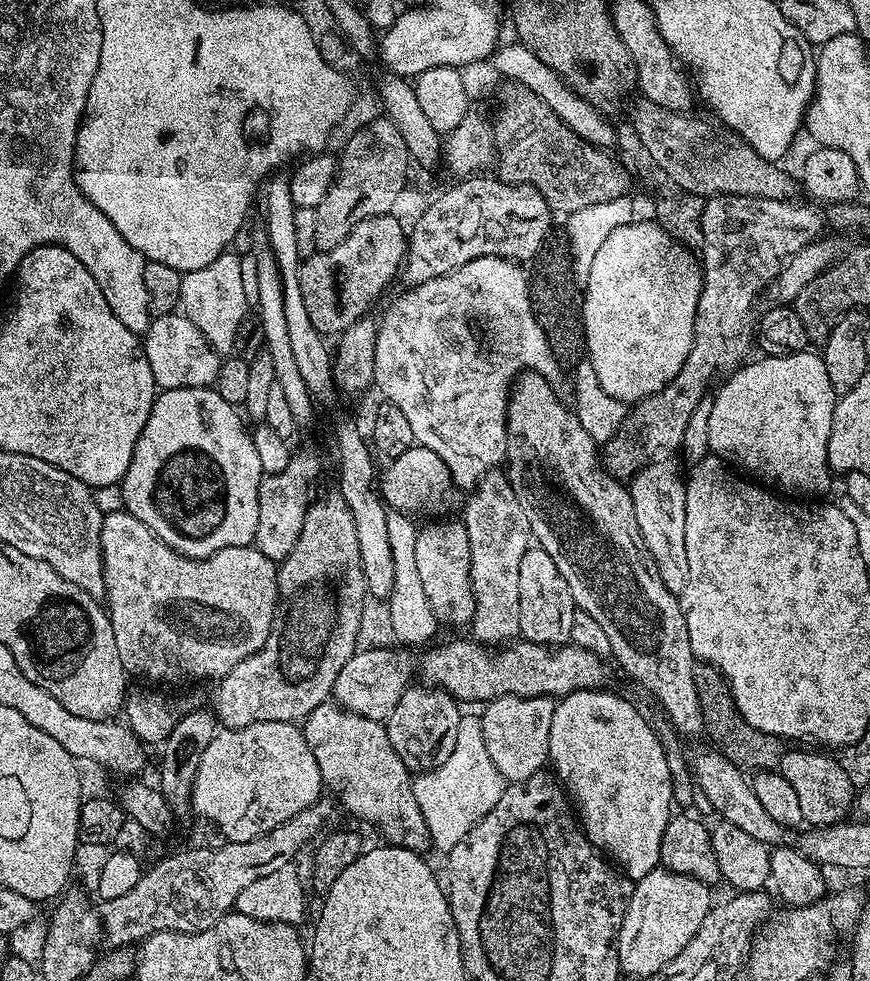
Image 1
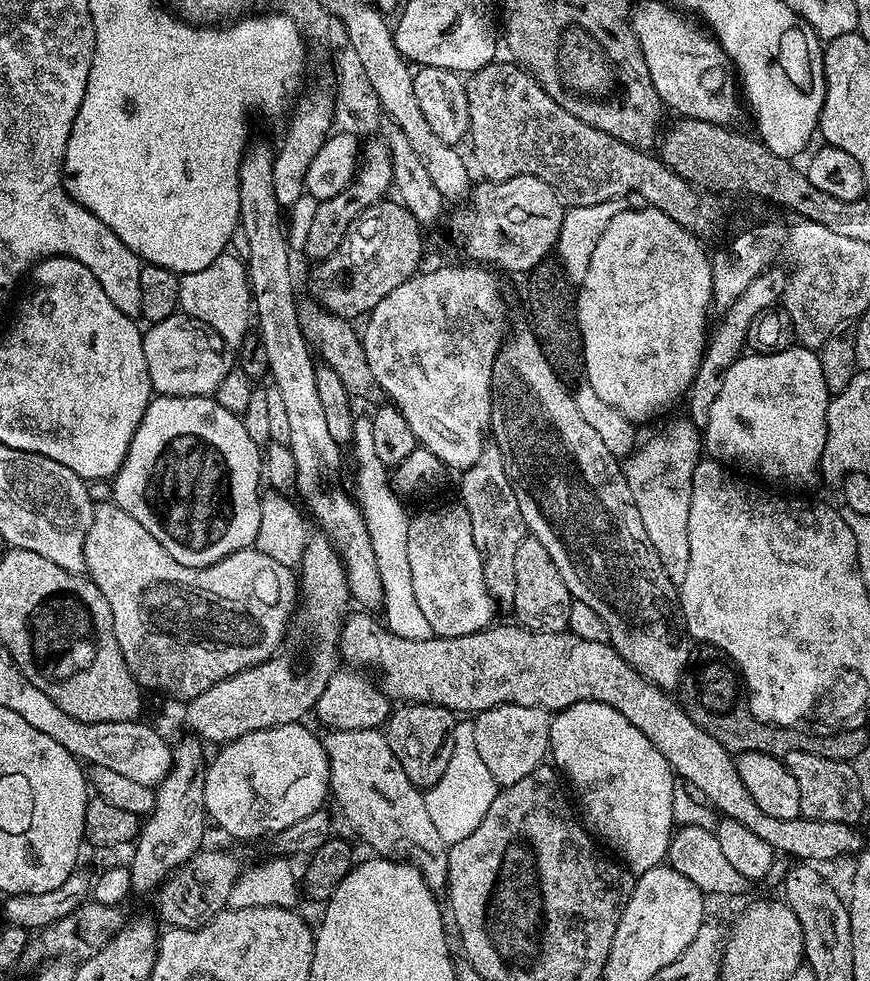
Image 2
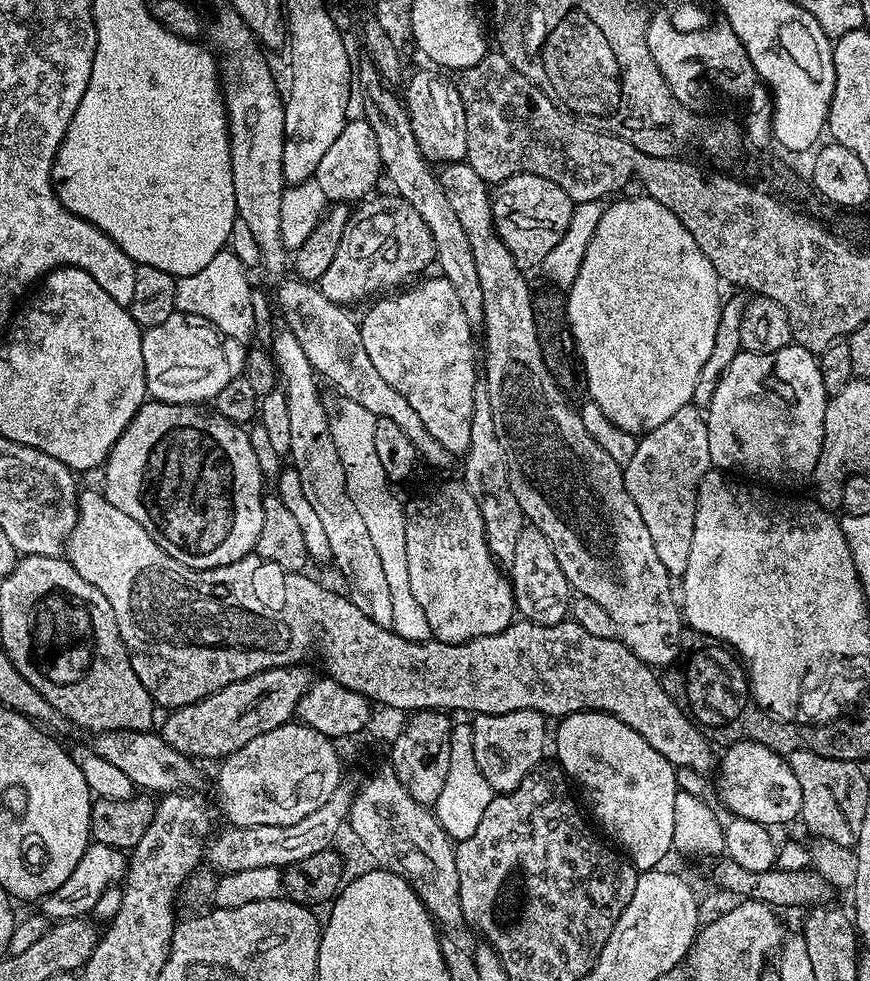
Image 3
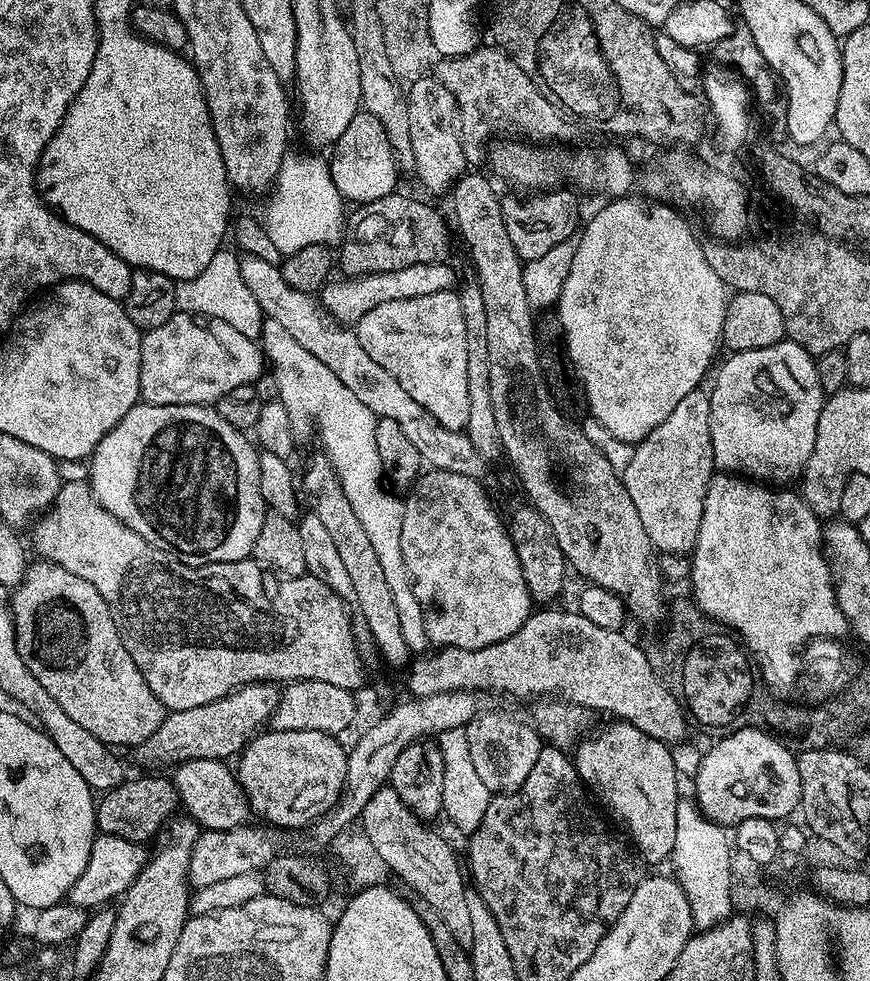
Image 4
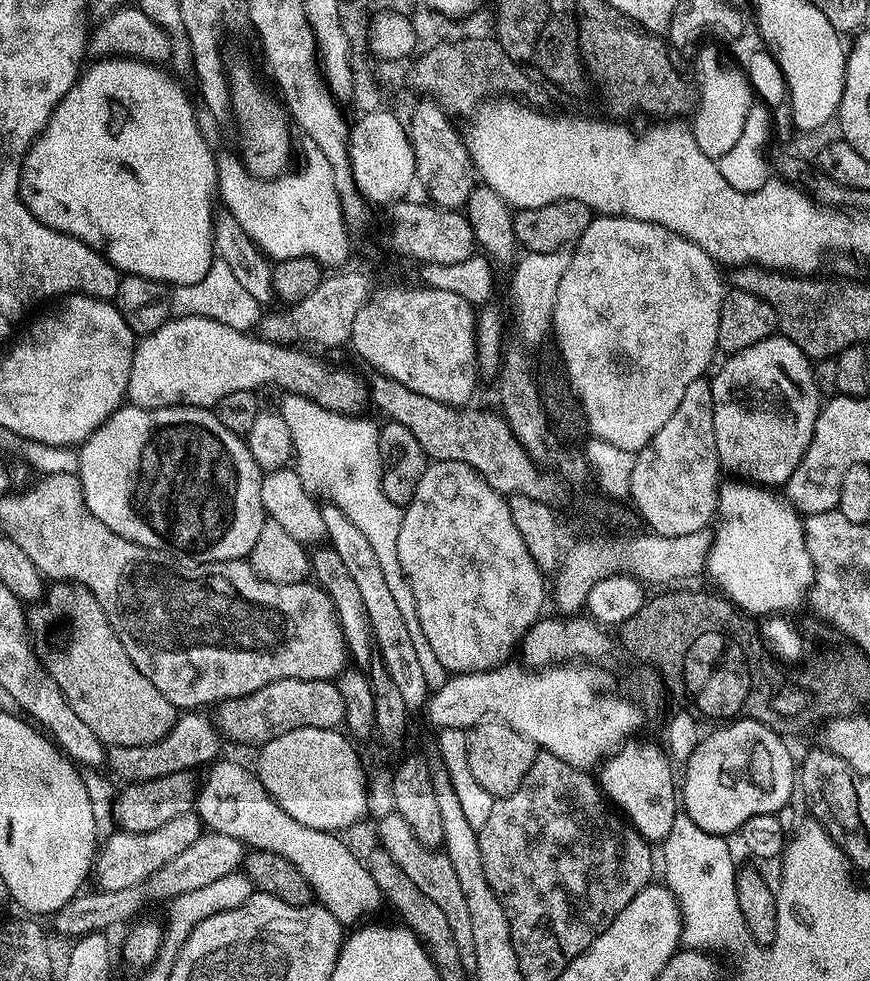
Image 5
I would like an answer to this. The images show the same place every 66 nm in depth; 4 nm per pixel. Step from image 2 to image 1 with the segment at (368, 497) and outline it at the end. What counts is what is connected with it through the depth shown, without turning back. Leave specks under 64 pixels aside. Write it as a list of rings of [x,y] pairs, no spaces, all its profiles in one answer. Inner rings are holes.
[[[389,511],[388,517],[386,518],[386,534],[390,534],[390,554],[394,554],[394,586],[392,587],[392,594],[388,598],[386,602],[386,607],[388,607],[388,624],[390,627],[392,627],[392,632],[394,635],[397,636],[399,643],[404,646],[412,646],[408,644],[424,644],[427,645],[429,641],[428,639],[431,638],[432,635],[436,632],[436,627],[438,627],[438,621],[436,619],[436,616],[432,612],[432,607],[430,606],[430,602],[426,598],[426,590],[422,590],[422,578],[420,575],[418,575],[418,561],[414,558],[414,548],[416,546],[416,533],[418,531],[417,525],[412,525],[412,522],[414,522],[413,517],[411,515],[404,515],[403,512],[398,511]]]

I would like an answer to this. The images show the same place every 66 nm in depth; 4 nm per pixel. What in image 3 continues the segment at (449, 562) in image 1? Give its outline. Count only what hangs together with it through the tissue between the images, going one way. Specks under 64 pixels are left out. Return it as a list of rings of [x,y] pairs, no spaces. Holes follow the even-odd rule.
[[[459,479],[440,484],[433,492],[404,504],[406,518],[406,566],[410,566],[410,590],[418,598],[418,606],[430,622],[433,637],[442,642],[461,644],[486,634],[498,634],[517,619],[516,599],[512,596],[512,582],[504,576],[488,549],[482,513],[474,496]]]

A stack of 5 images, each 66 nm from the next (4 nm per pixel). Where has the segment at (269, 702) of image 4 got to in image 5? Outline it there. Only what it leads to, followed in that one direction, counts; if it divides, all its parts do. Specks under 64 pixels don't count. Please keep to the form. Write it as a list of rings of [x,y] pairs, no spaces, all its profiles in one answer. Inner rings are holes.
[[[188,710],[177,715],[176,725],[161,740],[153,744],[109,747],[106,752],[106,764],[109,769],[112,767],[111,775],[117,781],[137,784],[150,782],[154,778],[166,778],[166,774],[192,772],[197,770],[196,768],[203,769],[211,765],[221,755],[222,737],[213,717],[203,716],[204,714],[200,710]]]

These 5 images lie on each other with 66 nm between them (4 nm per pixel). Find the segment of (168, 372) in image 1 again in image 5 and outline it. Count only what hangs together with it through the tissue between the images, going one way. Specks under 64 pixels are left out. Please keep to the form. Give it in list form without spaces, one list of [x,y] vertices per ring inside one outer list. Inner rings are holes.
[[[176,316],[137,343],[132,355],[126,400],[133,408],[172,408],[175,404],[191,404],[194,408],[211,409],[219,400],[226,398],[226,394],[234,394],[238,390],[256,392],[267,384],[273,384],[276,388],[282,388],[285,393],[318,402],[332,412],[360,414],[364,407],[369,407],[370,397],[363,379],[360,381],[354,373],[347,372],[344,368],[335,368],[316,356],[295,352],[292,348],[295,347],[273,343],[251,331],[232,329],[214,318]]]

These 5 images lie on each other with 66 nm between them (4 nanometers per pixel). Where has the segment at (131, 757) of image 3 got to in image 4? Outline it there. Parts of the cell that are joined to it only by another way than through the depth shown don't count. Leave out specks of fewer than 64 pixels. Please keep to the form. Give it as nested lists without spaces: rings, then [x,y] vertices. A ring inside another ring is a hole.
[[[191,760],[185,764],[175,765],[170,779],[176,785],[176,793],[180,795],[183,811],[191,816],[201,829],[230,830],[249,823],[250,809],[248,799],[242,790],[237,773],[228,769],[223,760]]]

